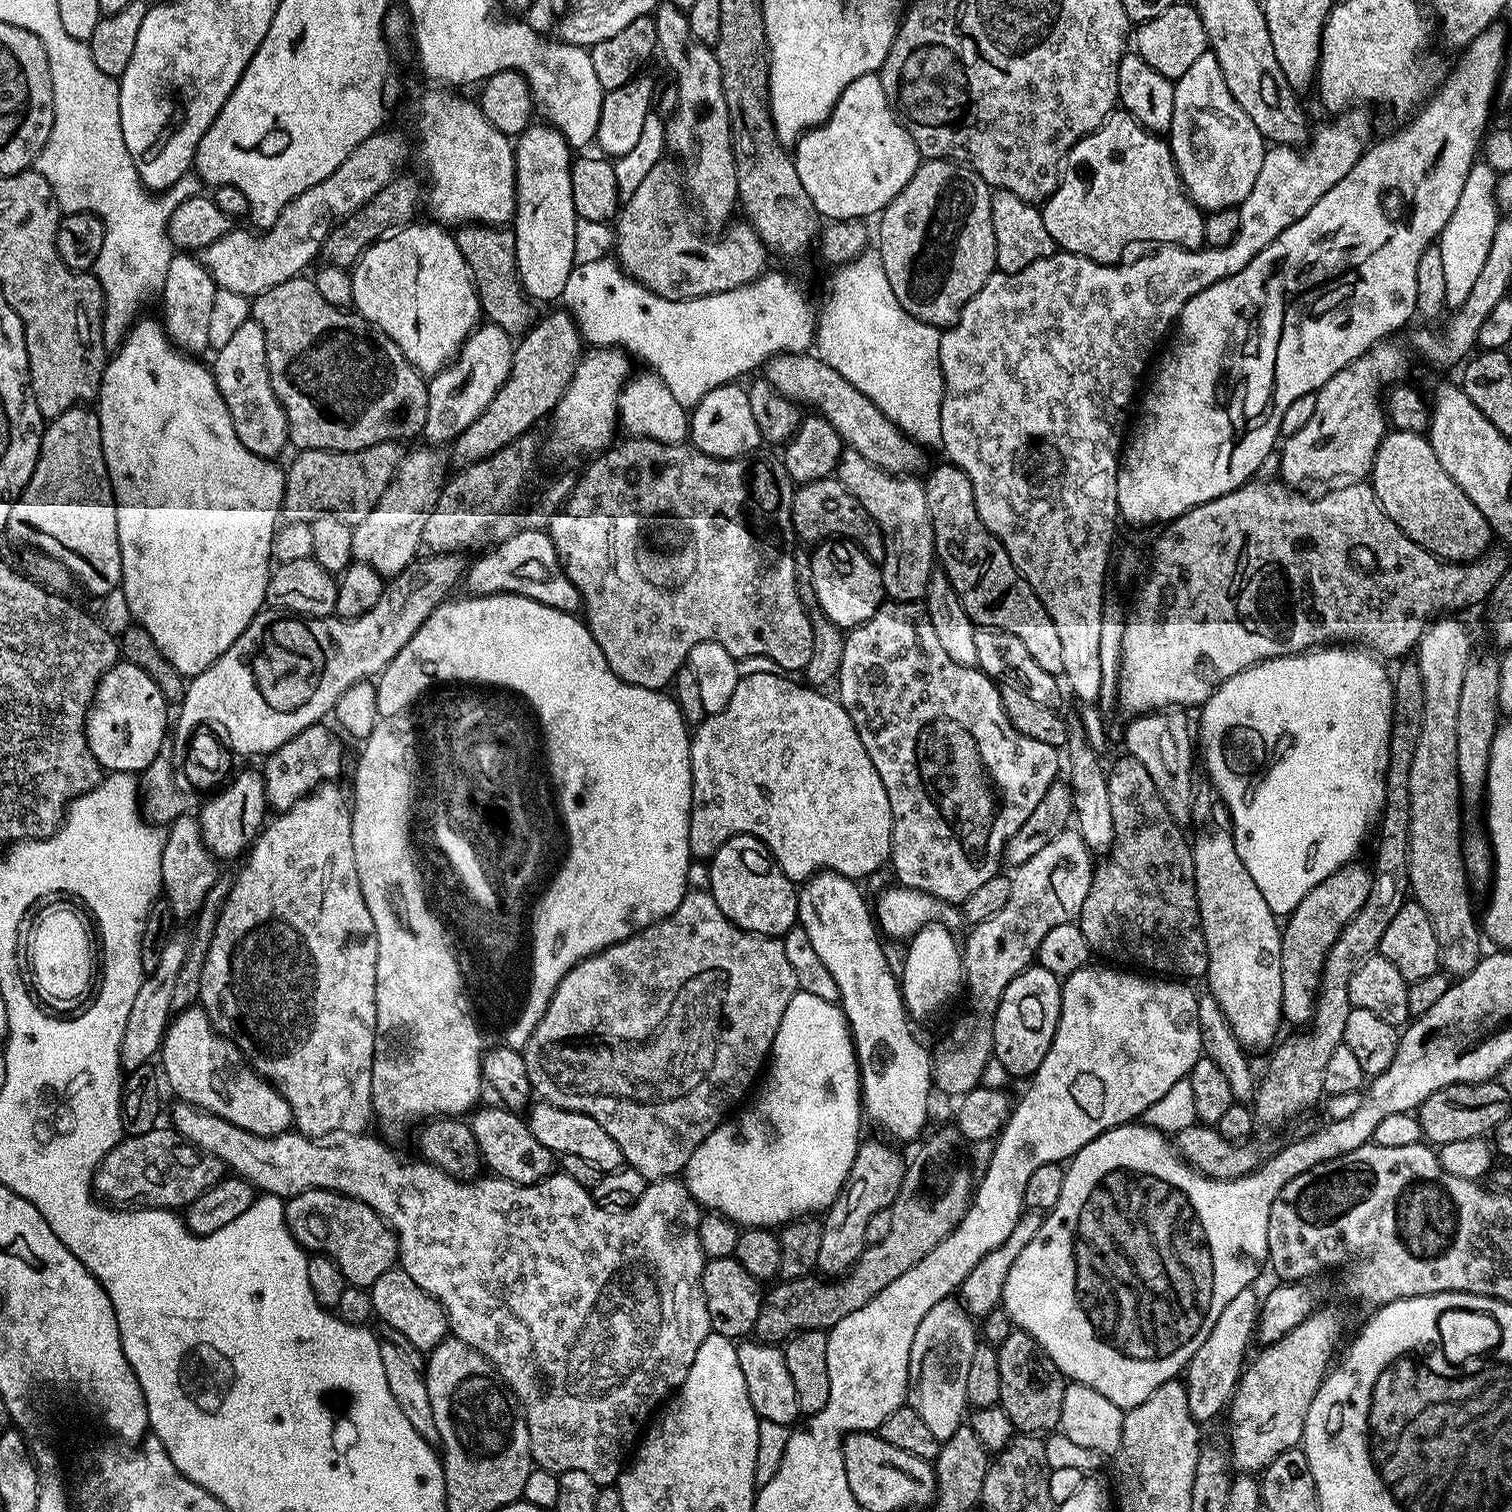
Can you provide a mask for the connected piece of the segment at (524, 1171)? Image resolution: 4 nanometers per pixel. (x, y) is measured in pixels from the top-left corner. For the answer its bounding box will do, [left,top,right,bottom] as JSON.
[470,1106,554,1184]

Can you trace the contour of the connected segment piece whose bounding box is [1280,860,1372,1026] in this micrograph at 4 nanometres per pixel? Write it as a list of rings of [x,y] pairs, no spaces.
[[[1349,861],[1308,891],[1287,917],[1281,929],[1283,998],[1281,1015],[1287,1023],[1290,1021],[1302,1026],[1311,1021],[1327,952],[1340,936],[1342,929],[1360,912],[1365,905],[1367,895],[1370,894],[1371,871],[1367,867],[1362,868],[1357,862]]]

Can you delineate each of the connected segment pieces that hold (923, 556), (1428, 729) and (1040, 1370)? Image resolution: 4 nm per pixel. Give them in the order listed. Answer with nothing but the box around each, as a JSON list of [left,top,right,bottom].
[[835,450,934,602],[1408,618,1482,977],[998,1330,1066,1434]]

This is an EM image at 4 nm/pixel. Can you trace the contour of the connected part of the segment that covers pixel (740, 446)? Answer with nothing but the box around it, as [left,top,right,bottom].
[690,383,761,460]

